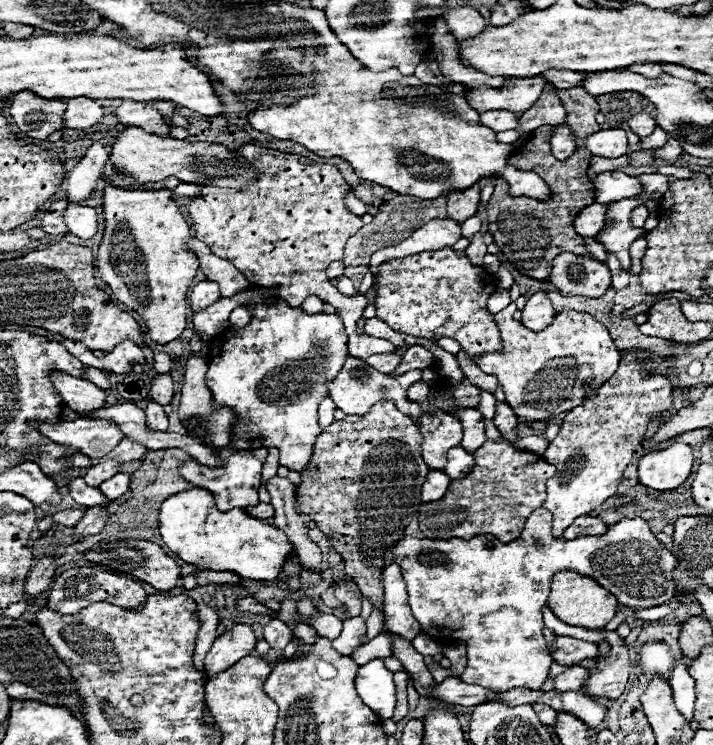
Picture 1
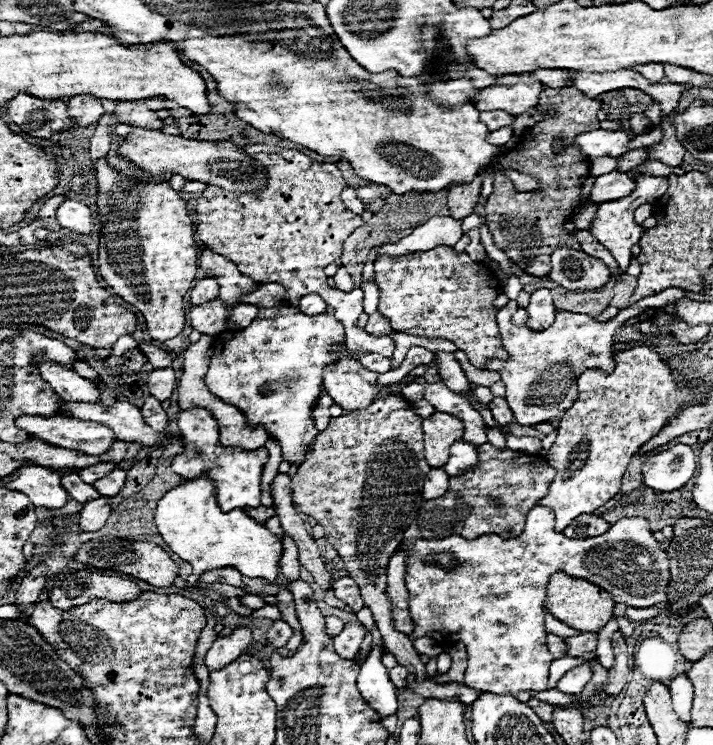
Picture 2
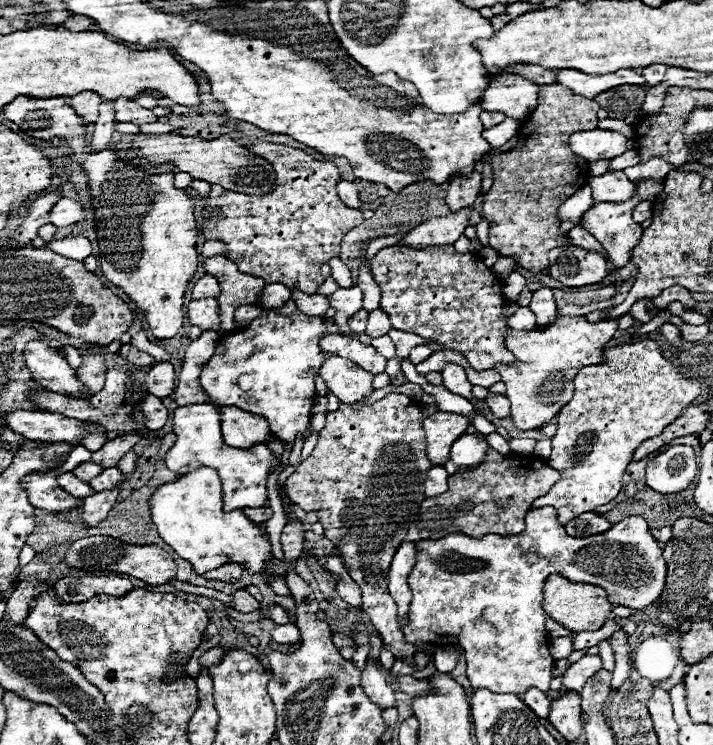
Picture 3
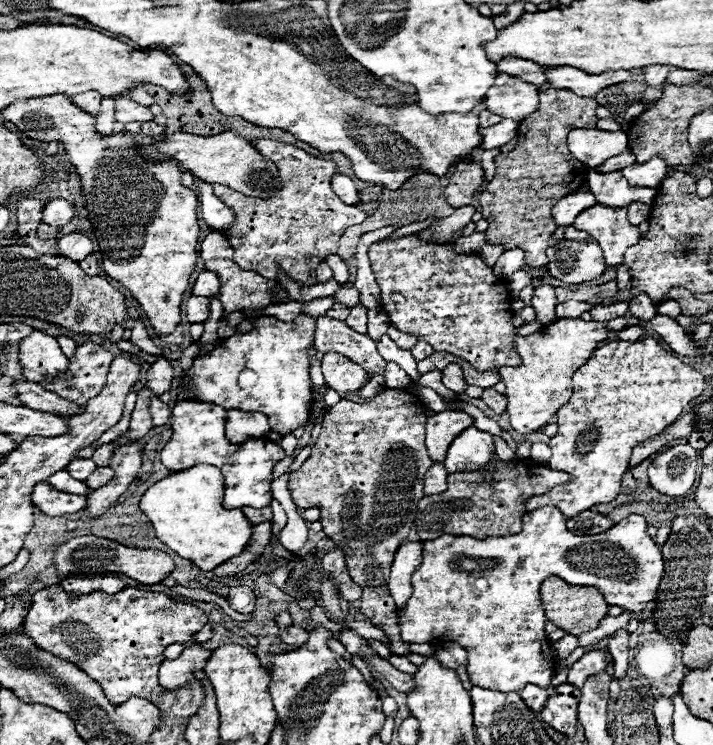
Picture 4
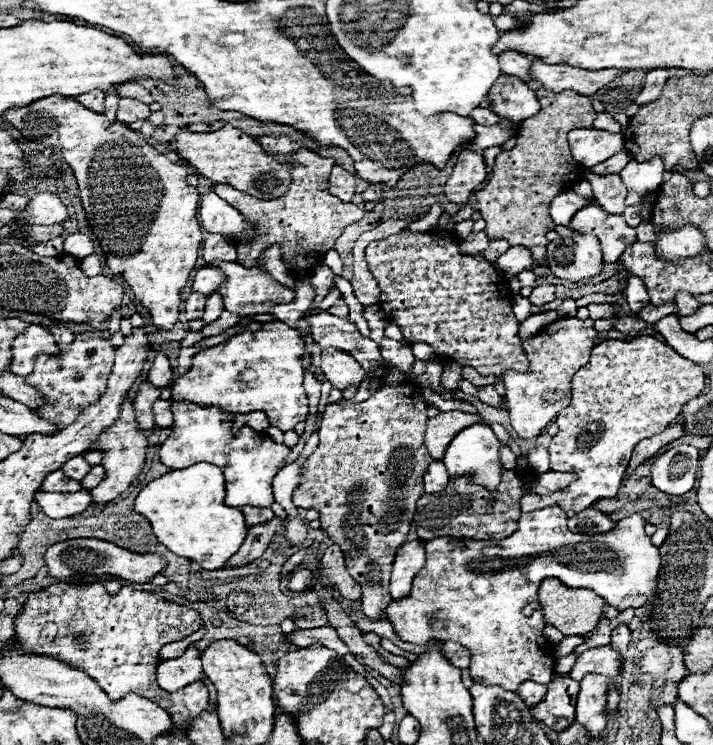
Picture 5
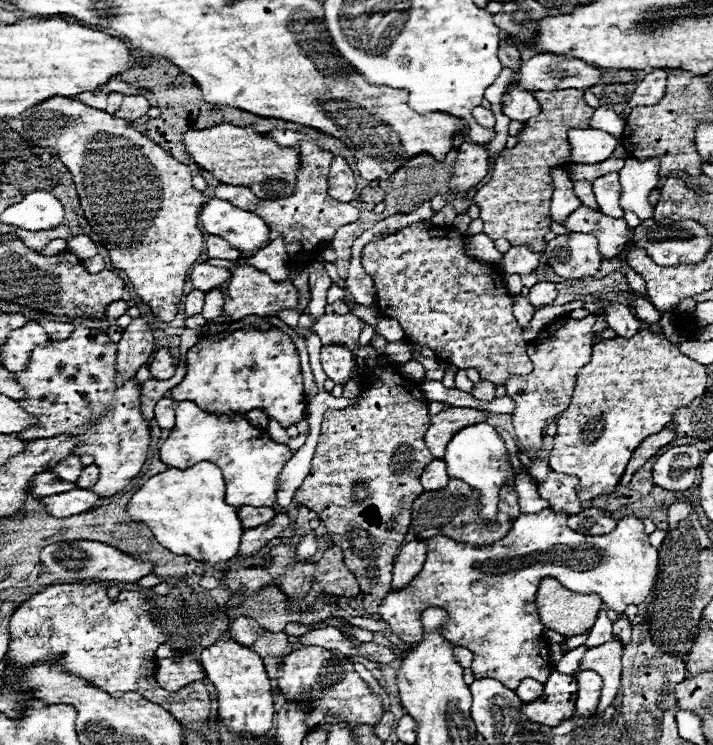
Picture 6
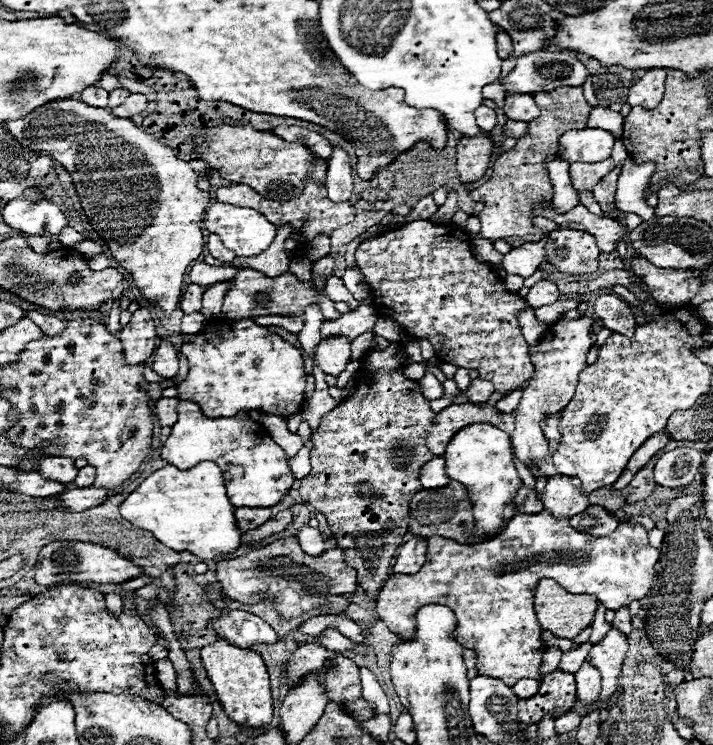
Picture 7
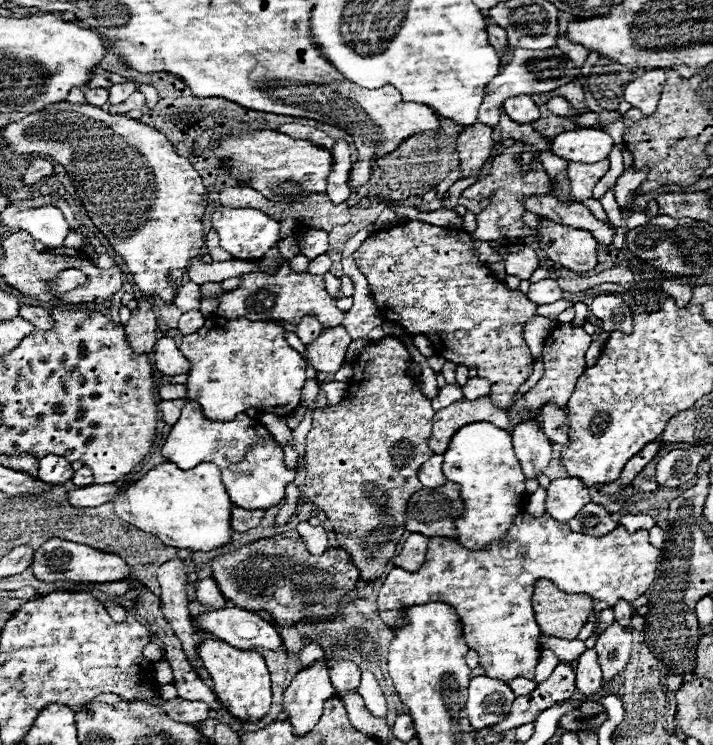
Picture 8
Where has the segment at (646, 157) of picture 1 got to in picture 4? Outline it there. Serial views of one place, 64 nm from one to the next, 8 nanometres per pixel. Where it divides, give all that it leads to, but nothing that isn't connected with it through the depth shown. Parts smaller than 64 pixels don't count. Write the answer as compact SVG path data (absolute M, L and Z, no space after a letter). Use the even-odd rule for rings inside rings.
M626 150L626 152L622 152L622 154L614 156L614 158L608 158L608 160L606 160L602 166L598 166L596 170L602 172L602 174L606 174L606 172L618 172L618 170L622 170L622 168L634 164L634 162L636 162L634 154L632 154L630 150Z

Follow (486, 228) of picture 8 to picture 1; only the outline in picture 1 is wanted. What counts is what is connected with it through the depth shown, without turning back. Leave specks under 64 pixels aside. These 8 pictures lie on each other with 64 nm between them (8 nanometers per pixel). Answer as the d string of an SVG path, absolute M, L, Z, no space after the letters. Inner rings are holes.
M582 88L556 90L556 94L566 108L566 120L562 124L568 126L574 136L578 136L578 142L582 142L582 138L590 136L592 132L600 130L600 124L596 122L598 102L594 100L594 96L590 96ZM544 124L532 132L532 140L522 144L512 156L510 164L520 170L532 170L542 180L546 180L550 188L550 200L534 200L534 198L522 198L522 196L510 196L510 186L504 178L496 178L496 190L486 206L488 212L488 232L492 234L494 242L500 246L502 254L510 260L532 260L532 268L518 268L518 272L536 278L546 280L552 270L552 260L560 252L574 252L574 254L588 254L584 240L580 234L574 232L572 222L576 214L594 202L594 186L588 184L588 166L590 166L590 152L578 144L574 154L566 160L556 160L550 152L550 136L556 126Z

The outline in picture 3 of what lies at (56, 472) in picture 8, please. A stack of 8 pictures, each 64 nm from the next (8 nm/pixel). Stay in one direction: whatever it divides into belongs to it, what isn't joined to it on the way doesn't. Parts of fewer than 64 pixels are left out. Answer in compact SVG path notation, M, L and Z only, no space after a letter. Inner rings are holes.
M80 462L80 464L72 470L72 474L74 474L76 478L82 478L84 482L88 482L88 478L98 476L100 470L104 470L104 468L98 466L98 464L94 464L94 462Z

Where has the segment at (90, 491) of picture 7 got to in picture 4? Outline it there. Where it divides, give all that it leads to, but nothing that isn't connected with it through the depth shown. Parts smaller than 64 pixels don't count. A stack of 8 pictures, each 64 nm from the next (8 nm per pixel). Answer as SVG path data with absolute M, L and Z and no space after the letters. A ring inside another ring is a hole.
M38 482L32 492L32 502L48 516L66 516L76 514L86 508L86 496L66 494L48 486L48 482Z

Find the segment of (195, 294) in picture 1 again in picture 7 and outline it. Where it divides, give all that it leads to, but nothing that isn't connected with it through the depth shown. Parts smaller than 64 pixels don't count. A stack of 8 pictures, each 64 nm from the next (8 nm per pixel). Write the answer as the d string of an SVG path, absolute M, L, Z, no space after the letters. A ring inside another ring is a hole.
M196 262L188 276L190 276L192 284L208 288L212 284L232 280L238 274L238 270L242 270L242 268L238 268L238 266L208 266L206 262Z

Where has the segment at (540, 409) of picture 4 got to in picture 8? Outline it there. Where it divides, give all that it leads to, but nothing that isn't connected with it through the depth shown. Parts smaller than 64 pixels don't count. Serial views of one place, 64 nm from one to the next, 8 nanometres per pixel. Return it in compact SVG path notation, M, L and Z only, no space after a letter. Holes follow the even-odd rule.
M558 324L550 332L542 350L542 360L546 368L544 376L530 392L524 394L524 402L526 402L526 410L530 412L530 418L534 418L534 412L538 412L550 400L556 406L566 406L570 394L574 392L578 376L584 372L584 352L588 350L590 342L592 342L590 334L586 334L584 328L574 328L572 324ZM532 420L516 424L512 432L514 450L526 478L538 478L552 460L552 442Z

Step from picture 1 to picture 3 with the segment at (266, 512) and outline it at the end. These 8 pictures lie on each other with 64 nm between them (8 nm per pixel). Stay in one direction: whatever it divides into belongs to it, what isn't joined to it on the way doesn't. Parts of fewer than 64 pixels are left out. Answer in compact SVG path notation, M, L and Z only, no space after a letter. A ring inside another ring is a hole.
M246 508L244 514L246 514L252 522L256 522L256 524L262 524L262 522L266 522L266 520L272 518L272 510L270 510L270 508Z

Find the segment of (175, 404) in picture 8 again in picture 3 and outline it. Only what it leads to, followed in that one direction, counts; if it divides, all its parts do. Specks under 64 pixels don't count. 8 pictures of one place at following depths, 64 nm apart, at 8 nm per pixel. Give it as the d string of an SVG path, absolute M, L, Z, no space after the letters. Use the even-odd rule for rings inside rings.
M148 394L146 396L146 402L144 402L144 416L148 420L146 422L148 430L160 430L166 424L166 420L168 420L168 410L162 404L160 398Z

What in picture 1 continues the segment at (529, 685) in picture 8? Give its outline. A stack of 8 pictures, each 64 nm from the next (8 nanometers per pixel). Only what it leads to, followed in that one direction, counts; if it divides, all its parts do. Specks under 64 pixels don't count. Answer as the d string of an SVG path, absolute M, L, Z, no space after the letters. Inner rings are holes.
M534 702L532 708L536 710L536 714L538 714L538 718L540 718L540 722L544 726L554 726L554 722L556 722L556 710L552 710L550 706L542 706L538 702Z

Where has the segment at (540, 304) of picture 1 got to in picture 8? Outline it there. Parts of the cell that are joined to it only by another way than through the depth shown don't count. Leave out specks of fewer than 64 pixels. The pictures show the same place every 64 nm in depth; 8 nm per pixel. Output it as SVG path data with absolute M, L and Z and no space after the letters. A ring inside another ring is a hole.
M548 278L548 280L538 280L534 284L530 284L528 290L528 298L536 304L552 304L556 300L562 298L562 290L558 288L556 280Z

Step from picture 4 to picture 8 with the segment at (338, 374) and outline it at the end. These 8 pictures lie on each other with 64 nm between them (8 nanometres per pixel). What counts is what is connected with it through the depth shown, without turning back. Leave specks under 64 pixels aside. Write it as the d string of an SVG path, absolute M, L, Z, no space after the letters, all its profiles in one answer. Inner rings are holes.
M342 326L322 328L320 336L314 338L314 342L306 344L306 358L316 372L334 374L342 368L350 342L352 338Z

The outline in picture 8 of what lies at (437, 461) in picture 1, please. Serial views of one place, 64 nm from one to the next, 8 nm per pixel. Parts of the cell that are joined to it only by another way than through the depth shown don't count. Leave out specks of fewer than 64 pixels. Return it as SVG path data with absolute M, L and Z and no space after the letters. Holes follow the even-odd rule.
M478 398L474 402L470 400L460 400L454 402L434 414L434 428L432 436L428 440L430 448L434 454L444 454L446 446L450 444L450 438L454 436L454 430L460 430L466 424L472 422L490 422L498 428L508 428L510 418L506 410L498 410L490 404L490 398Z

